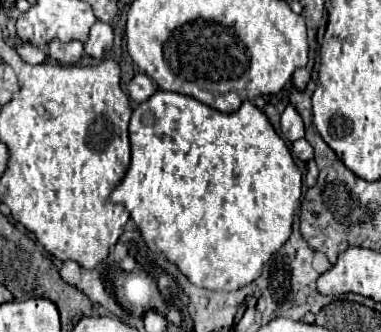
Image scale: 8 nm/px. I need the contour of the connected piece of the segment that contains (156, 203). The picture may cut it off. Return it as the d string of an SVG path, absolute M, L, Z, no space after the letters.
M159 89L153 97L149 97L147 101L143 101L143 103L139 103L135 107L131 123L129 123L129 139L131 139L131 165L129 165L123 181L113 189L111 201L119 201L119 203L123 203L129 209L131 219L139 227L147 247L153 253L157 253L157 255L165 257L167 261L175 263L179 267L179 271L197 287L213 289L213 291L237 291L237 289L253 283L261 275L263 265L271 259L271 255L291 235L295 209L297 209L297 205L301 201L303 181L303 174L297 169L297 165L295 165L295 161L293 161L285 141L275 133L273 125L265 117L265 113L259 111L251 101L245 101L233 113L221 113L217 109L211 109L211 107L203 105L201 101L197 101L197 99L189 97L189 95L181 95L181 93L171 93L171 91L161 91Z

